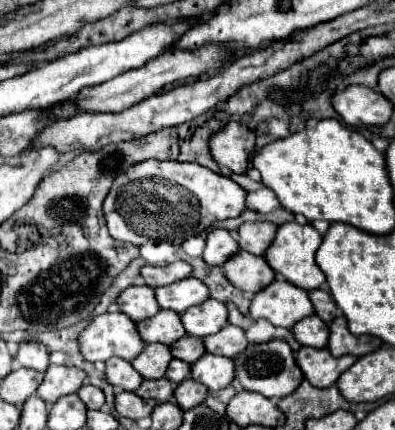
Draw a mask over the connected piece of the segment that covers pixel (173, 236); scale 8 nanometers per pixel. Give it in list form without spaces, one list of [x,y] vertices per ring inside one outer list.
[[[142,161],[120,175],[104,201],[110,235],[134,243],[136,235],[154,241],[180,241],[200,235],[214,221],[238,217],[246,211],[246,191],[230,177],[218,175],[198,163]]]

